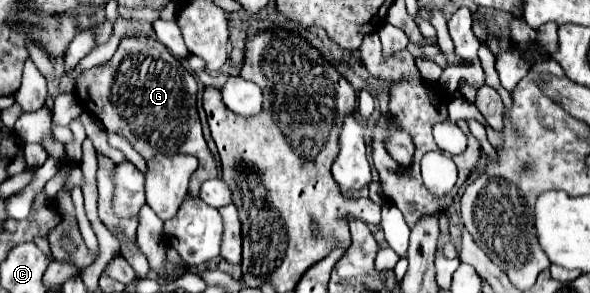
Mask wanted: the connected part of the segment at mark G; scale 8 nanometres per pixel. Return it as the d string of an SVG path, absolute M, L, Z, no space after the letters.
M125 37L119 43L117 53L111 57L107 65L97 65L91 69L81 71L75 87L75 97L79 105L91 113L95 119L103 123L103 127L111 133L117 133L125 137L131 147L141 153L147 161L153 159L157 153L187 153L195 155L199 161L197 171L191 175L189 181L189 195L199 197L199 187L207 179L217 177L217 163L213 153L209 151L203 133L201 133L201 123L197 115L197 81L193 73L189 73L183 63L169 53L165 45L151 37Z

